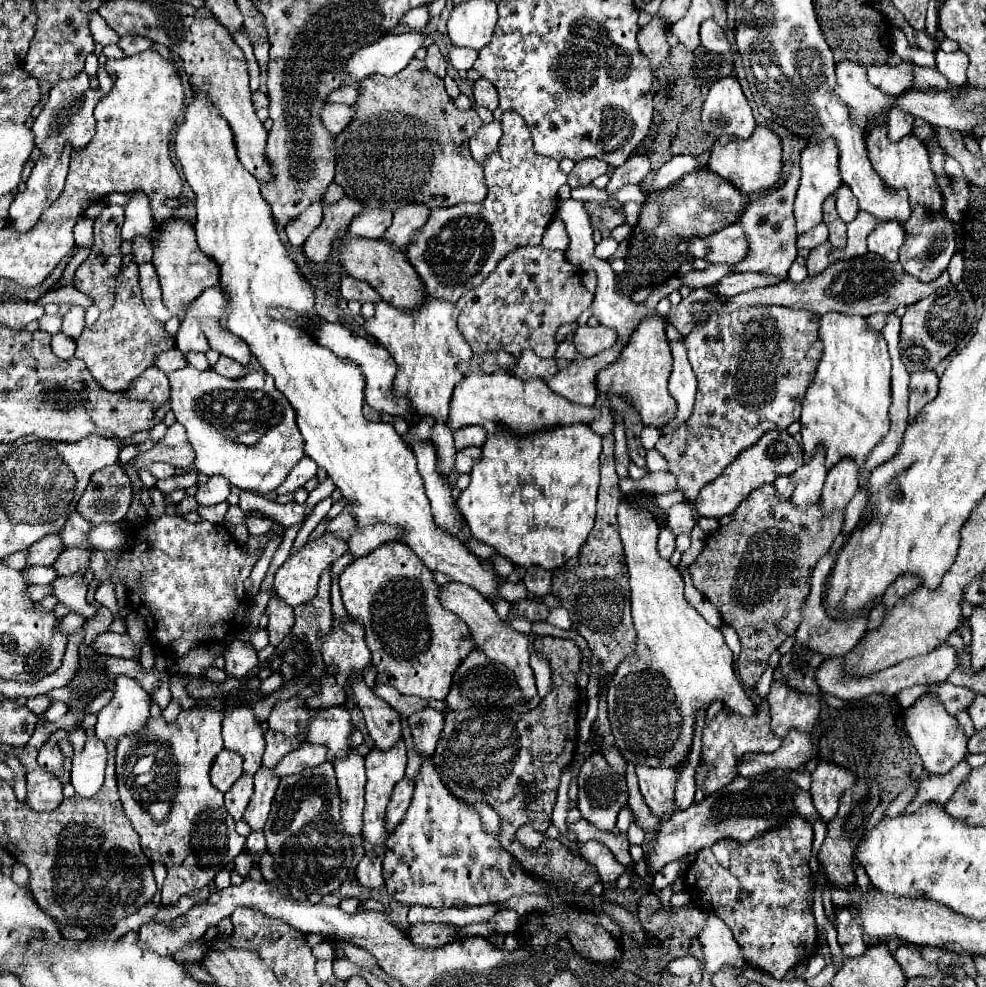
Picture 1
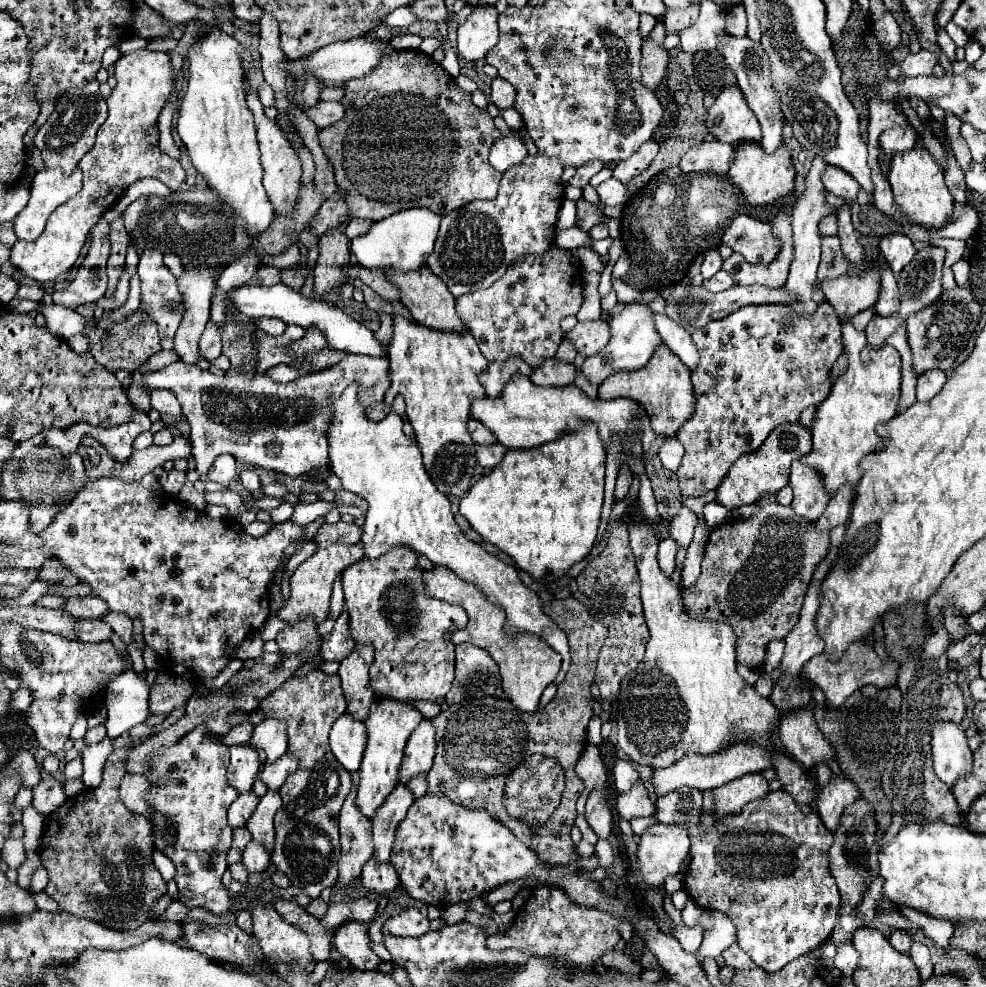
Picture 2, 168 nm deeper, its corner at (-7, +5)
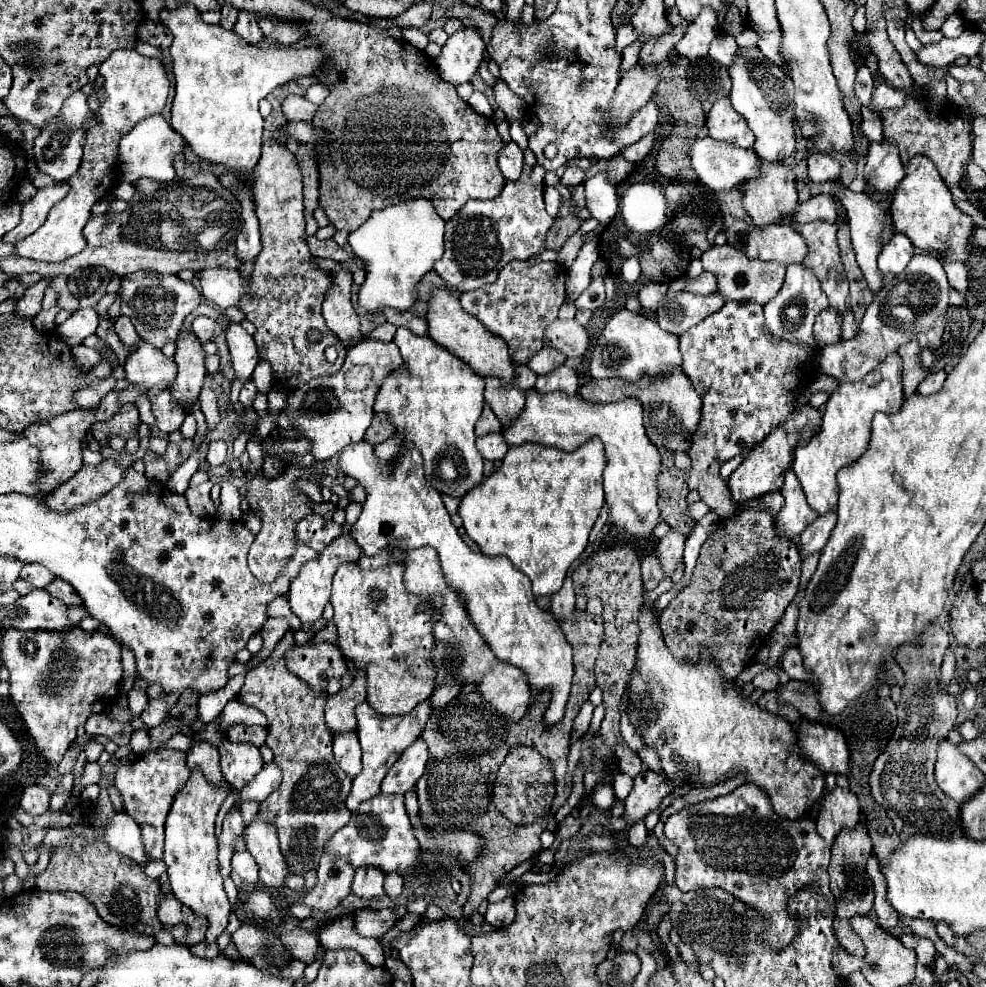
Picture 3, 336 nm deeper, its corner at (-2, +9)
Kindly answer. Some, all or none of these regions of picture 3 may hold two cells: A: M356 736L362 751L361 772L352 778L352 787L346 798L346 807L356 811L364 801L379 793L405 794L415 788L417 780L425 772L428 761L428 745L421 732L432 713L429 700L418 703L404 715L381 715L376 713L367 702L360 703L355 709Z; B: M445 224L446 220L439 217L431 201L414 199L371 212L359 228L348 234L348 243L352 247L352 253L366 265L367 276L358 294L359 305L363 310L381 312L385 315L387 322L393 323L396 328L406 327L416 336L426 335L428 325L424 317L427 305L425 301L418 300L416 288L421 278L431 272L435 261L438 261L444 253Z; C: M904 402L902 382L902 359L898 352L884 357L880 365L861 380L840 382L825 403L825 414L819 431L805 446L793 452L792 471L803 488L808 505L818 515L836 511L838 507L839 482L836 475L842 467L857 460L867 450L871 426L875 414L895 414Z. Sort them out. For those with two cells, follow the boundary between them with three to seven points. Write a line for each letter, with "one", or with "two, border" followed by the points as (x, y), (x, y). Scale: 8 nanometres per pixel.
A: two, border (420, 736), (400, 754), (388, 769), (380, 783), (382, 791)
B: two, border (417, 299), (404, 311), (391, 307), (383, 307), (380, 311)
C: one

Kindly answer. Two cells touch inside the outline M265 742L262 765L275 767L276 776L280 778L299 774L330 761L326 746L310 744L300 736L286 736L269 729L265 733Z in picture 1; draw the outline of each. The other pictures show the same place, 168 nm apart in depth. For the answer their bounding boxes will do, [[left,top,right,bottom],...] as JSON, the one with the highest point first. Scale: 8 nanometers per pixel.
[[262,729,304,766],[275,740,330,778]]

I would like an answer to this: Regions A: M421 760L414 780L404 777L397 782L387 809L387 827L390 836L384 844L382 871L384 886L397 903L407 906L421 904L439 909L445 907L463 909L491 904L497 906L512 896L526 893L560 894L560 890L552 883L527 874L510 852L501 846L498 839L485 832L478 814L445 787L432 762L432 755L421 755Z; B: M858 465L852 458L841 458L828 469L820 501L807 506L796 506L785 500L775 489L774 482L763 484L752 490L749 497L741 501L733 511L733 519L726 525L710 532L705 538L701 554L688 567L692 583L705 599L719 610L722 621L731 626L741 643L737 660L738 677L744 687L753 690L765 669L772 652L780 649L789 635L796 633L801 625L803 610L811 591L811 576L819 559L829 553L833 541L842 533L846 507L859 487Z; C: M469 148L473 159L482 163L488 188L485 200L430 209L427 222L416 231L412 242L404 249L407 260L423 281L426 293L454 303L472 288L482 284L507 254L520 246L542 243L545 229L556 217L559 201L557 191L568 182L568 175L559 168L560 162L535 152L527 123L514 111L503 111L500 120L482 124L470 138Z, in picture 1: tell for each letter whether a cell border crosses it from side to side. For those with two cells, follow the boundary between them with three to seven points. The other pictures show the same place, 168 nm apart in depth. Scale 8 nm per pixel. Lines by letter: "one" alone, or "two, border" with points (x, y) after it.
A: two, border (414, 780), (410, 803), (391, 833)
B: two, border (821, 501), (824, 511), (843, 510)
C: two, border (500, 120), (501, 134), (497, 145), (484, 157), (482, 162)

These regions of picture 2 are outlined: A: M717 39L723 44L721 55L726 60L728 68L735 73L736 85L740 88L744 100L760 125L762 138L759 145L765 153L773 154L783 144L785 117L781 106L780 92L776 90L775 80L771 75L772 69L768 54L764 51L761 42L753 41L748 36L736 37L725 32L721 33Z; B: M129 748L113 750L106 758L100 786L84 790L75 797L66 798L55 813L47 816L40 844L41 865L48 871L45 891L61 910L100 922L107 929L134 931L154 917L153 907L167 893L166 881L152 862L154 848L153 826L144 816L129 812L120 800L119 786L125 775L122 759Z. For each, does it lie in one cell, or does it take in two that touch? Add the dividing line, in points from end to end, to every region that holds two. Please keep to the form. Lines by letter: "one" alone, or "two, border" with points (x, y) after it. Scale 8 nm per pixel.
A: one
B: one

